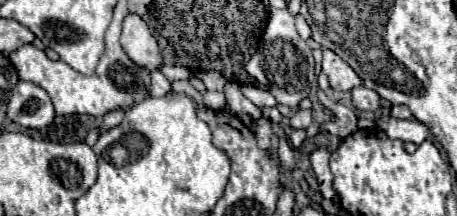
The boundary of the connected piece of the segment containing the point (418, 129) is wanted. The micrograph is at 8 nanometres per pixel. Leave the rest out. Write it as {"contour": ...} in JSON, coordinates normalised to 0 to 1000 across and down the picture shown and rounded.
{"contour":[[[827,546],[827,593],[836,593],[853,639],[871,639],[880,657],[906,657],[923,667],[928,648],[941,648],[945,620],[932,574],[915,556],[871,556],[871,546]]]}

